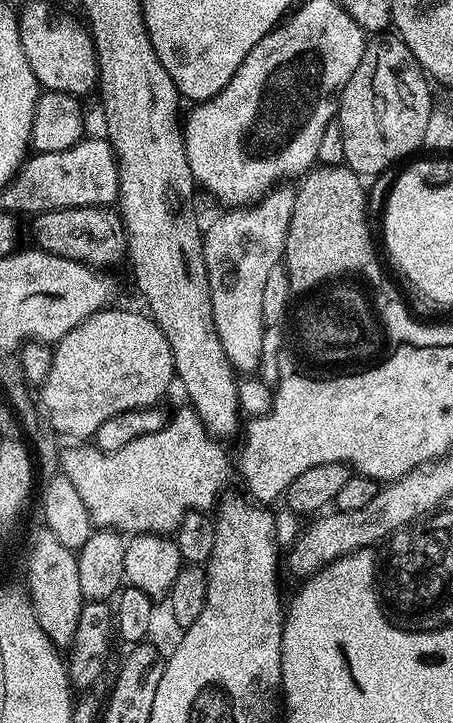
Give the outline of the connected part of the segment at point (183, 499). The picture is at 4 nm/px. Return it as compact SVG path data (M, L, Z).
M190 406L183 407L173 416L171 413L162 430L134 438L134 442L117 452L103 452L95 446L72 446L76 448L63 453L62 474L74 482L74 490L78 490L78 498L82 498L97 529L112 529L119 534L172 534L188 512L207 513L217 507L220 491L228 484L228 452L202 426L196 411Z

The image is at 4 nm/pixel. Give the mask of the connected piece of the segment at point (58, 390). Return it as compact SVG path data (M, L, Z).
M115 306L102 308L56 341L52 348L50 374L38 392L43 415L44 412L48 415L48 424L54 431L73 436L76 439L73 441L84 442L87 436L88 439L95 437L102 422L110 422L110 418L135 408L150 408L161 403L168 387L174 384L174 358L166 334L162 334L151 316L140 312L127 312Z

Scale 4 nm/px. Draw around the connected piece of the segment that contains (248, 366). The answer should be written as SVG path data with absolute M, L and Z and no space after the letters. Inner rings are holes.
M277 186L254 204L236 206L225 211L228 213L218 217L209 228L207 225L204 232L204 257L210 282L214 326L218 330L222 350L226 350L226 358L231 362L233 369L240 374L255 373L260 359L265 359L266 356L266 339L264 340L266 325L262 318L262 290L266 287L266 278L270 275L270 270L281 267L286 234L290 230L290 214L294 214L295 197L295 187Z

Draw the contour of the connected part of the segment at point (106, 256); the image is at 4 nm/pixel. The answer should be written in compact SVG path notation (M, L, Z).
M115 207L67 208L53 212L37 212L31 217L32 240L35 247L55 256L82 260L89 268L107 269L111 260L124 260L128 251L128 238L124 234L124 223Z

